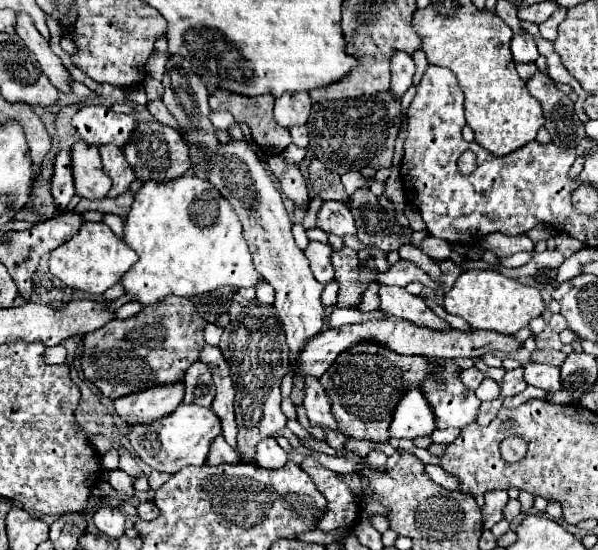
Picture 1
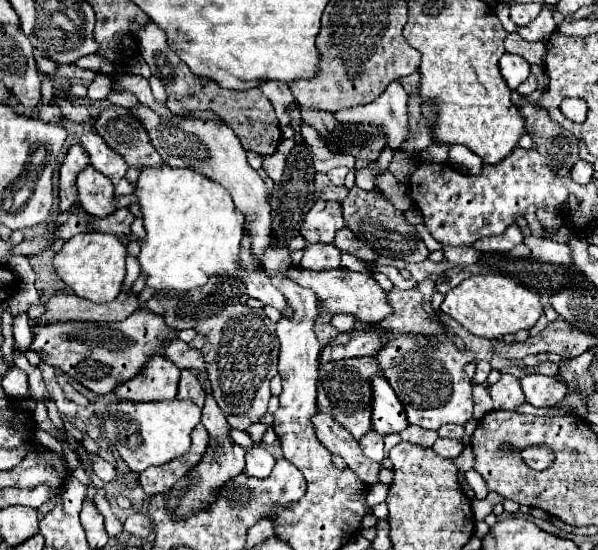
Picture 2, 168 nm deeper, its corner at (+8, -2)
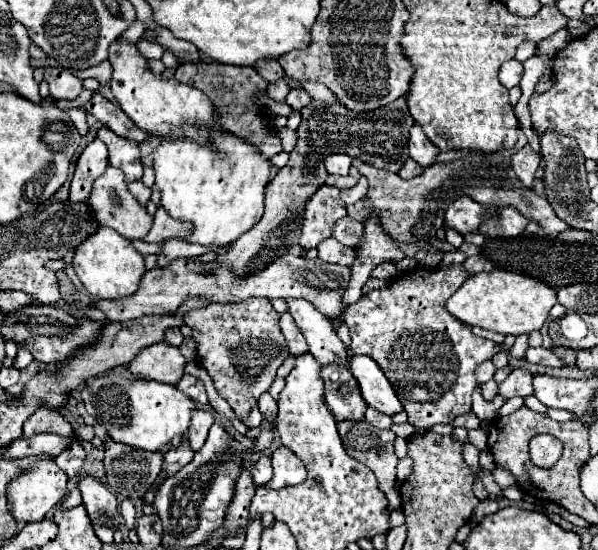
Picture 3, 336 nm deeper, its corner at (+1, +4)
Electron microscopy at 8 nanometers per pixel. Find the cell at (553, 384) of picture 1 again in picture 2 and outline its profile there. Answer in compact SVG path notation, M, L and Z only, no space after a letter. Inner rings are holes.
M539 373L525 375L521 379L521 387L527 397L527 403L531 403L533 407L555 407L569 393L567 385L559 383L555 377L545 377Z

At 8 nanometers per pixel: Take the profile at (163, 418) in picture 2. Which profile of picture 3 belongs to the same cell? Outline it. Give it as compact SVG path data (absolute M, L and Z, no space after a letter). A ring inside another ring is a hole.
M108 371L92 379L82 389L82 401L86 411L106 427L114 441L144 451L160 451L162 447L170 445L172 437L184 435L190 427L192 413L198 409L196 403L188 399L188 395L178 391L178 387L158 381L134 379L116 371Z

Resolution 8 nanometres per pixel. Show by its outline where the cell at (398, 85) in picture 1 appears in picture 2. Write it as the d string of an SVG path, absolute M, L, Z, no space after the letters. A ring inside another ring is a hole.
M395 81L385 89L385 93L375 99L373 103L367 103L363 107L353 109L341 109L335 111L337 121L345 123L377 123L387 133L389 149L399 151L403 143L409 137L409 111L407 111L407 99L409 95L403 91L401 83Z

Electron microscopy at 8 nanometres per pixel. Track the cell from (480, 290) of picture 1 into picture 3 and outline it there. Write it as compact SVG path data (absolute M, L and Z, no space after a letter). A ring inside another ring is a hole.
M504 269L468 277L460 285L460 289L446 301L446 309L456 319L502 335L528 335L536 329L542 329L542 325L548 321L552 305L556 305L556 291L552 287L532 277Z

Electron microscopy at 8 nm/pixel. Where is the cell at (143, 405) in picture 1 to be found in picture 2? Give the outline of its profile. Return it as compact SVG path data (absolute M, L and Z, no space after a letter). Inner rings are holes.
M155 355L133 379L115 387L115 395L119 399L137 401L173 399L177 395L179 373L181 369L177 369L175 363L169 363L163 355Z

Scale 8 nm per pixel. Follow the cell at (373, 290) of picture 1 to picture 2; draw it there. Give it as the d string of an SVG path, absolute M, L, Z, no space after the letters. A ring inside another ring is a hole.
M335 315L331 319L331 325L335 327L337 333L345 333L345 331L351 331L355 327L355 317L353 315Z

